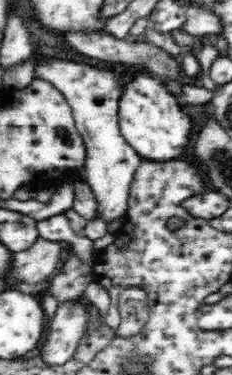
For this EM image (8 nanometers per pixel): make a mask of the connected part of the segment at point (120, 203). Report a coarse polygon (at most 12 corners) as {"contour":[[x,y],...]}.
{"contour":[[57,59],[35,75],[72,107],[96,202],[81,236],[126,218],[144,160],[120,132],[119,76]]}

